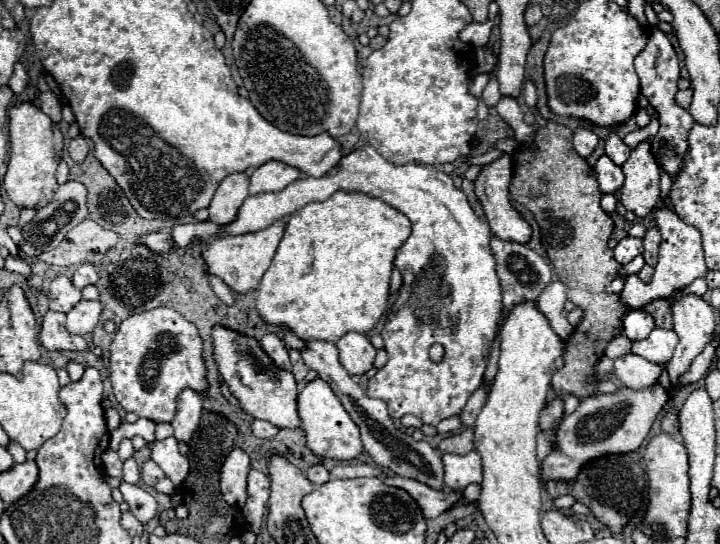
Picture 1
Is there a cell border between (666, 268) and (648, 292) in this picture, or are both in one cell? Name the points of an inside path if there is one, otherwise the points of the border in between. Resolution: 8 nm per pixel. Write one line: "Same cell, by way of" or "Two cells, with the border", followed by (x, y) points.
Same cell, by way of (651, 292)

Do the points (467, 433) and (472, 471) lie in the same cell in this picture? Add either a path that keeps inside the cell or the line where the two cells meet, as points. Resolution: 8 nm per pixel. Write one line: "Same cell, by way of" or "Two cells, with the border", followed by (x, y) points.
Two cells, with the border (442, 454), (452, 453), (464, 455), (468, 454), (468, 452), (471, 452), (475, 449)

